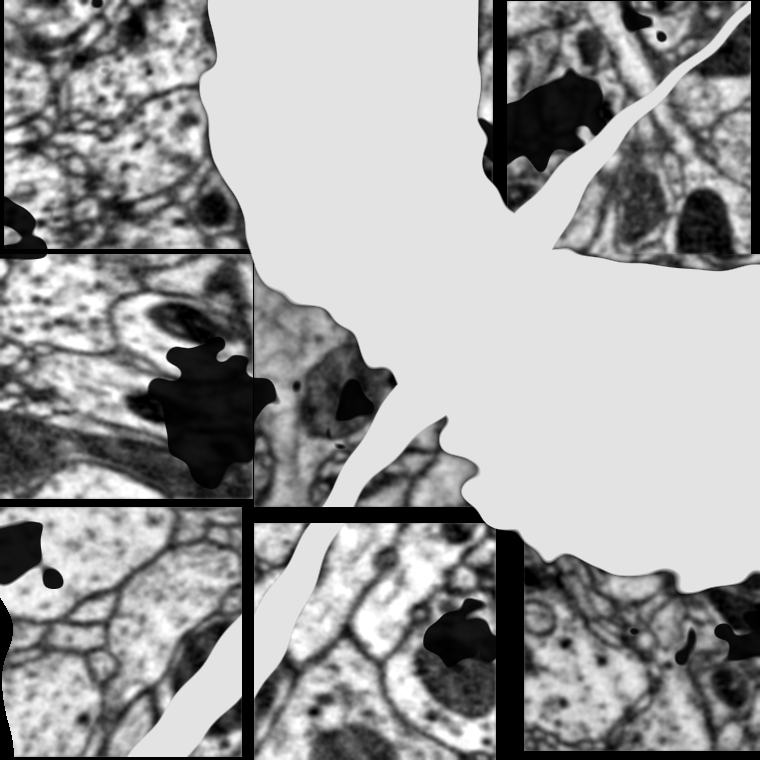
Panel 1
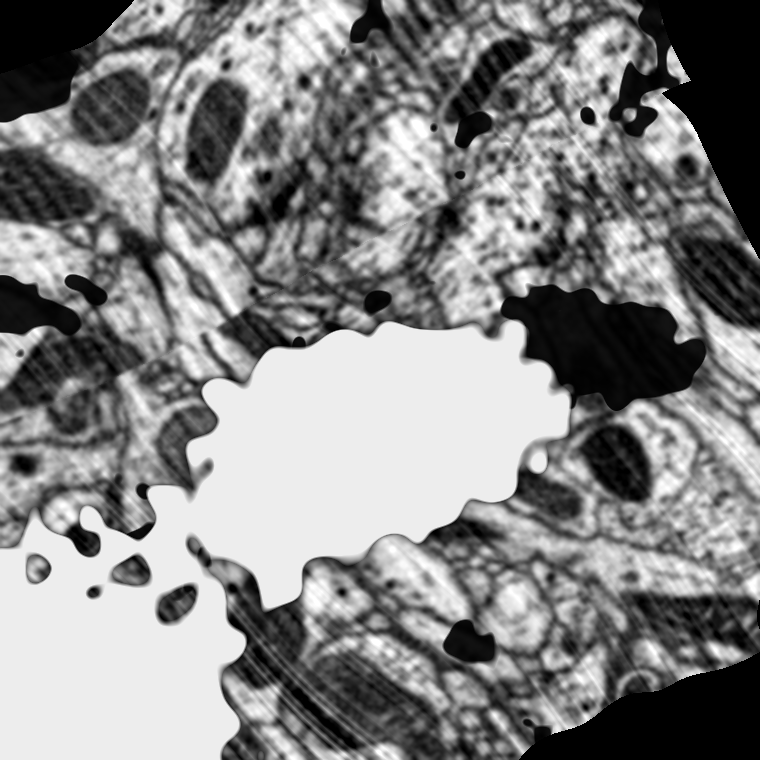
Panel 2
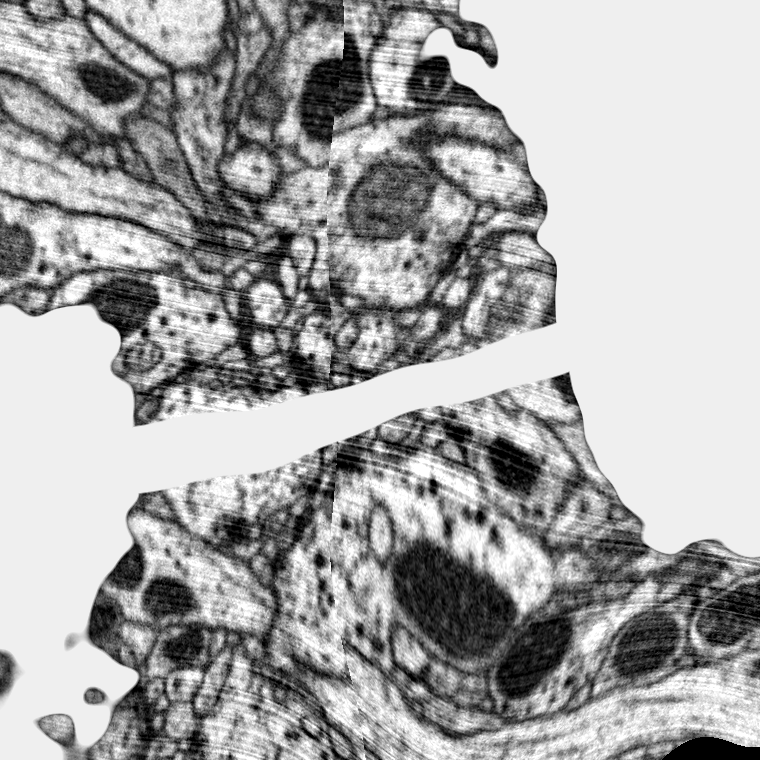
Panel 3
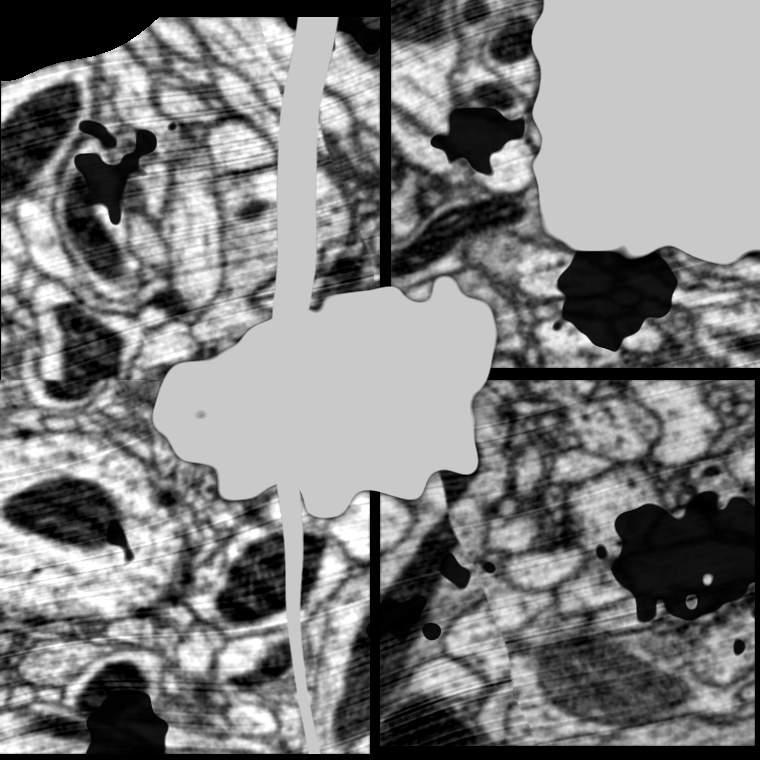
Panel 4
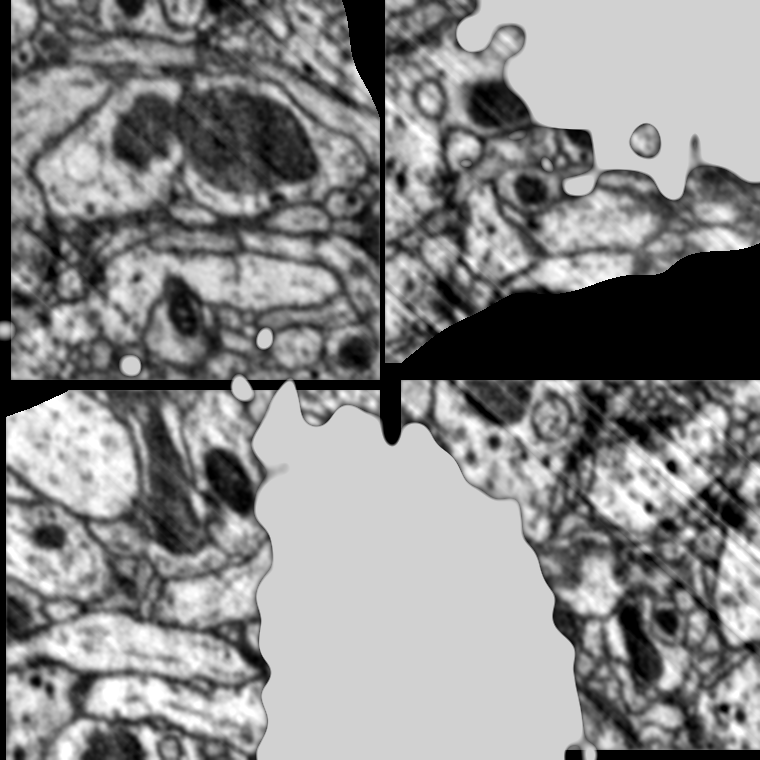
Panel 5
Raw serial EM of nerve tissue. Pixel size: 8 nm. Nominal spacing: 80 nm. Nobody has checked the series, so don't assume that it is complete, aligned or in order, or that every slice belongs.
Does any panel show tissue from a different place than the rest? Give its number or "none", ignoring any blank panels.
4

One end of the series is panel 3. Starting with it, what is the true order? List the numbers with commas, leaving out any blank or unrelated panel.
3, 5, 1, 2

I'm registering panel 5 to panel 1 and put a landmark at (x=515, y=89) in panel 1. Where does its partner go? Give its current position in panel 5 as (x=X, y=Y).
(x=287, y=296)

